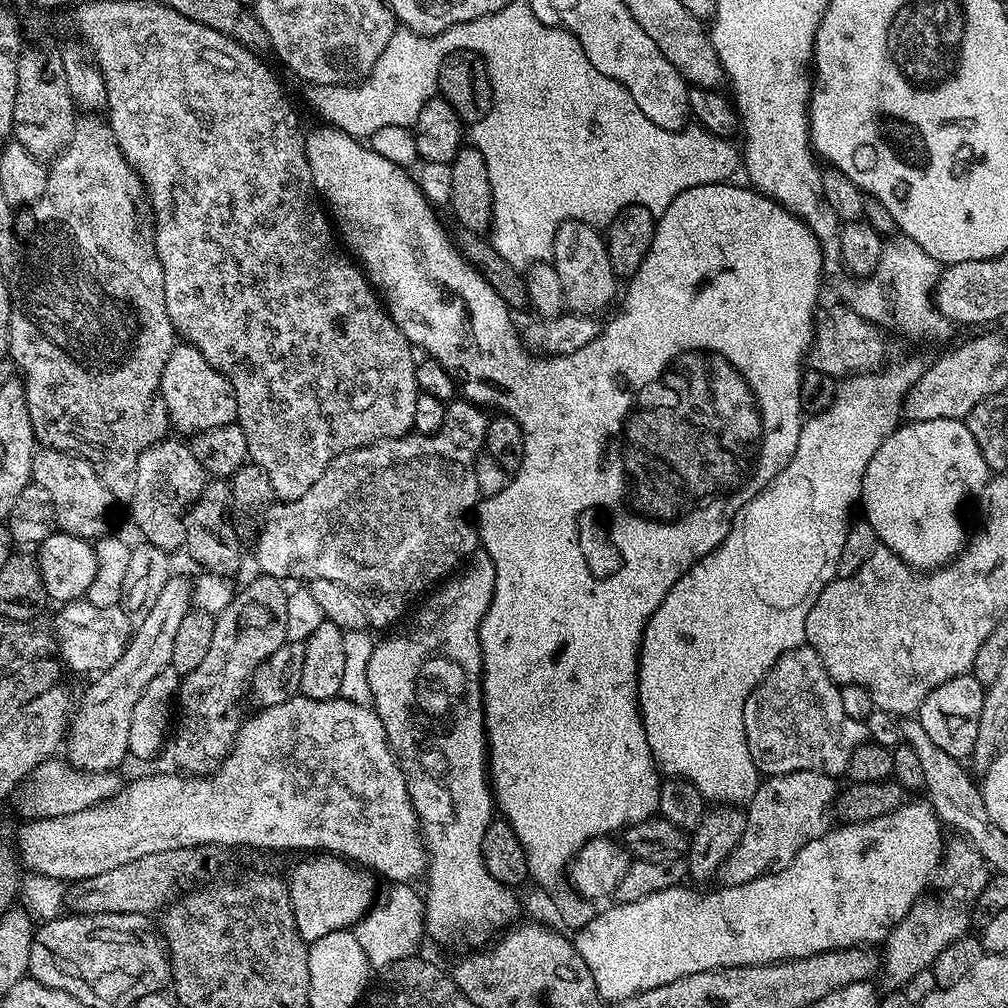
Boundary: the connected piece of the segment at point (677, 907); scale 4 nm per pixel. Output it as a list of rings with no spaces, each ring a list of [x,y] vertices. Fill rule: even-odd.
[[[905,802],[894,814],[886,814],[882,818],[874,818],[866,822],[857,824],[841,823],[839,826],[829,828],[826,834],[814,838],[789,864],[777,867],[765,876],[754,878],[745,884],[730,884],[717,887],[717,892],[691,892],[688,886],[679,888],[667,888],[658,894],[650,894],[646,898],[638,898],[638,902],[626,902],[625,904],[613,903],[613,908],[597,911],[595,918],[575,933],[574,943],[578,954],[586,962],[594,982],[598,986],[601,997],[605,1001],[614,1001],[630,998],[639,992],[653,990],[654,987],[665,986],[668,982],[682,978],[684,975],[698,974],[700,971],[710,971],[728,967],[738,967],[744,964],[774,964],[777,961],[804,959],[810,955],[817,955],[819,952],[834,951],[840,948],[859,948],[864,945],[876,946],[887,937],[892,931],[892,927],[916,905],[916,901],[925,895],[927,886],[935,877],[937,868],[940,867],[940,858],[944,855],[946,836],[943,836],[942,825],[932,805],[927,802],[912,804]]]

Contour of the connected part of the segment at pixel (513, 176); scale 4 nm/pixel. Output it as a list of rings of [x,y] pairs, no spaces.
[[[509,2],[502,12],[492,12],[482,20],[462,22],[439,36],[397,34],[386,48],[388,56],[380,56],[380,64],[420,64],[420,48],[478,52],[486,61],[494,99],[488,114],[480,123],[471,125],[470,144],[479,148],[488,163],[494,205],[491,246],[502,258],[512,261],[512,267],[517,270],[527,269],[530,262],[543,261],[551,253],[552,235],[562,220],[611,222],[617,212],[630,204],[640,204],[658,218],[678,194],[694,186],[731,181],[740,164],[731,139],[710,134],[699,126],[688,126],[679,132],[654,126],[621,84],[601,76],[592,67],[584,58],[582,46],[568,31],[545,26],[524,2]]]

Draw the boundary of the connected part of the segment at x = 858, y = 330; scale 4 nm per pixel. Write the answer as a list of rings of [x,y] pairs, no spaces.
[[[838,303],[824,307],[817,311],[813,321],[813,344],[806,358],[807,365],[815,372],[830,375],[835,380],[842,380],[849,376],[866,372],[875,372],[885,367],[884,355],[888,352],[888,344],[884,341],[885,333],[876,324],[869,323],[847,305]]]

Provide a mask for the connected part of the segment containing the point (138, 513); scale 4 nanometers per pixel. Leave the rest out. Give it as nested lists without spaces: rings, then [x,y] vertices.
[[[165,438],[160,441],[159,444],[151,444],[148,449],[146,449],[143,454],[138,458],[138,470],[136,471],[136,477],[134,478],[134,494],[132,495],[132,499],[130,501],[130,507],[132,507],[132,520],[136,523],[136,528],[141,532],[143,539],[147,541],[149,544],[153,544],[154,546],[158,546],[164,552],[169,554],[175,553],[175,548],[178,550],[184,548],[184,533],[186,531],[186,513],[191,509],[192,505],[196,503],[196,500],[202,494],[202,490],[204,489],[204,485],[206,483],[206,473],[203,466],[198,462],[198,458],[194,458],[194,454],[192,453],[191,447],[187,443],[184,444],[180,440],[172,440],[173,438]]]

